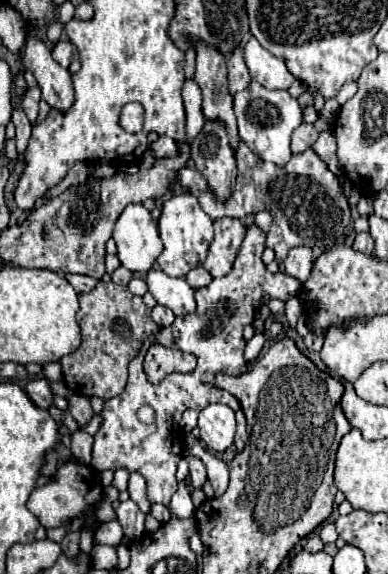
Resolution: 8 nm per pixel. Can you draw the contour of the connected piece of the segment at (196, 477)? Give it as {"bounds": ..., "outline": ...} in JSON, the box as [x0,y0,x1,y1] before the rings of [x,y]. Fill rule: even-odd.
{"bounds":[186,456,206,490],"outline":[[[186,456],[186,460],[188,460],[188,466],[190,466],[190,486],[194,490],[198,490],[206,482],[206,466],[202,466],[200,458]]]}

